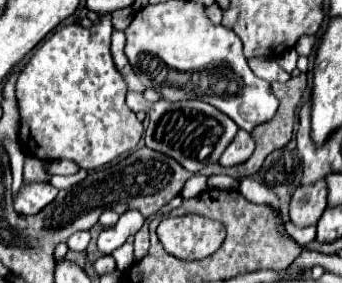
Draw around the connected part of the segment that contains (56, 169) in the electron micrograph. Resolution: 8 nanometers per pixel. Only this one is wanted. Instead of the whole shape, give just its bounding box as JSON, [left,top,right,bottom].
[46,160,79,176]

